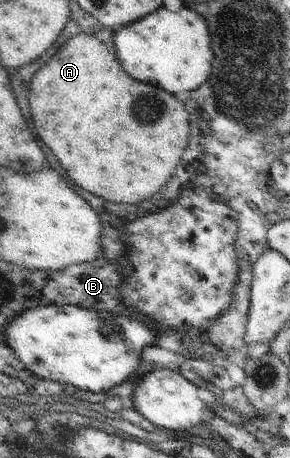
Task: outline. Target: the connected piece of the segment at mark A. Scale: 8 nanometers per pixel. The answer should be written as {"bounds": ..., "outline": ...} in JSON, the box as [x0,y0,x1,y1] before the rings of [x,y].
{"bounds":[29,34,190,204],"outline":[[[79,34],[76,38],[71,38],[67,44],[63,44],[57,50],[57,54],[33,76],[31,90],[29,90],[29,106],[31,106],[31,116],[33,116],[33,124],[35,124],[35,130],[37,130],[39,138],[51,148],[51,152],[57,156],[59,164],[67,170],[67,174],[79,186],[83,186],[85,190],[89,190],[93,194],[99,194],[99,196],[103,196],[111,202],[119,202],[119,204],[121,202],[139,204],[139,202],[147,201],[147,198],[158,194],[159,190],[162,190],[163,186],[166,186],[174,176],[174,171],[178,168],[181,156],[184,154],[190,138],[190,115],[185,110],[185,104],[179,102],[173,94],[165,92],[163,88],[131,78],[121,68],[116,56],[107,50],[106,44],[99,41],[99,38],[87,34]]]}

